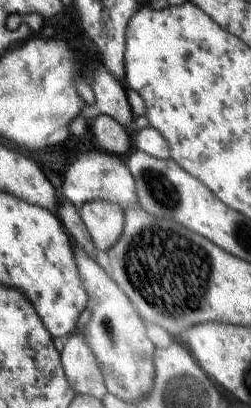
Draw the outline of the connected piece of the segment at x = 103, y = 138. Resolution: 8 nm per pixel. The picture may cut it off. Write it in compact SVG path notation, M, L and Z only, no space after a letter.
M100 114L94 123L88 124L99 146L97 151L105 151L117 157L126 157L130 148L130 131L106 114Z

